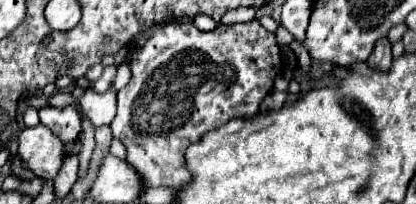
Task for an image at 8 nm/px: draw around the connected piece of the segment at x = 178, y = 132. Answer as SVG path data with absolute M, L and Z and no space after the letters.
M251 20L251 22L243 22L243 24L219 24L215 30L211 32L203 32L199 30L193 22L169 22L169 24L163 24L159 26L151 38L145 42L145 46L141 50L137 50L131 60L129 60L129 68L131 68L131 80L129 84L117 92L117 116L115 120L109 124L111 128L111 134L113 138L121 140L123 146L127 148L127 158L125 162L129 162L129 166L141 176L141 182L143 186L169 186L169 188L179 188L179 186L185 186L189 180L191 180L191 174L189 170L185 168L185 160L183 160L183 152L189 144L197 142L203 138L203 134L207 134L209 130L213 128L219 128L223 124L227 124L229 120L233 118L249 118L253 114L259 112L259 104L263 102L263 98L273 90L273 80L275 76L281 72L281 54L279 54L279 46L277 46L277 40L275 40L275 34L273 32L267 32L259 20Z

